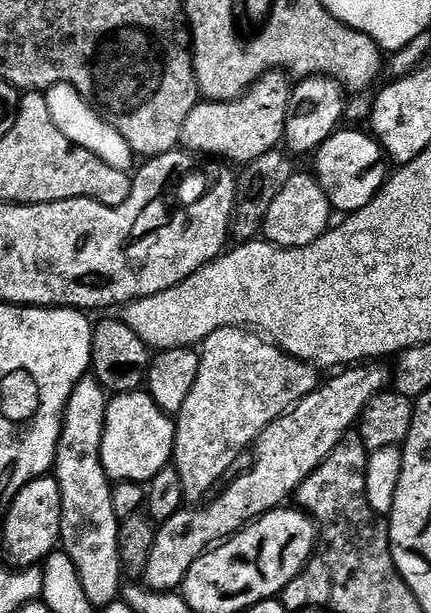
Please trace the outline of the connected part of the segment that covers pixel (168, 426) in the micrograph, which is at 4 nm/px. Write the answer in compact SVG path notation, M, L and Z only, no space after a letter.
M148 391L122 392L105 405L105 429L101 439L101 465L110 481L152 482L173 459L174 421L152 400Z

